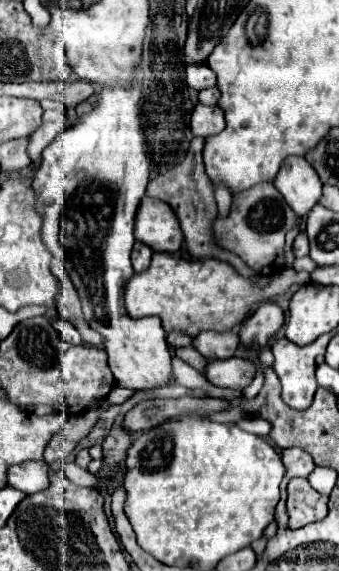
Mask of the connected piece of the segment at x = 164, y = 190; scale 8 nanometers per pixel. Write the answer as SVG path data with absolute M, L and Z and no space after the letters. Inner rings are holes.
M194 137L192 143L190 143L190 149L188 149L186 159L182 163L178 163L174 169L170 169L168 173L162 173L156 179L150 179L148 189L146 189L146 195L148 197L162 199L168 205L172 205L174 213L178 215L178 219L182 223L186 245L188 245L188 251L190 251L192 257L206 257L206 253L208 253L210 257L216 257L216 259L222 259L222 261L226 259L226 263L234 265L234 269L240 271L242 275L256 277L256 273L250 271L250 267L242 265L240 257L234 257L234 253L226 253L224 249L218 249L218 245L214 243L210 225L216 219L216 199L214 199L212 183L210 183L206 171L204 171L202 149L204 149L204 139L202 137Z

